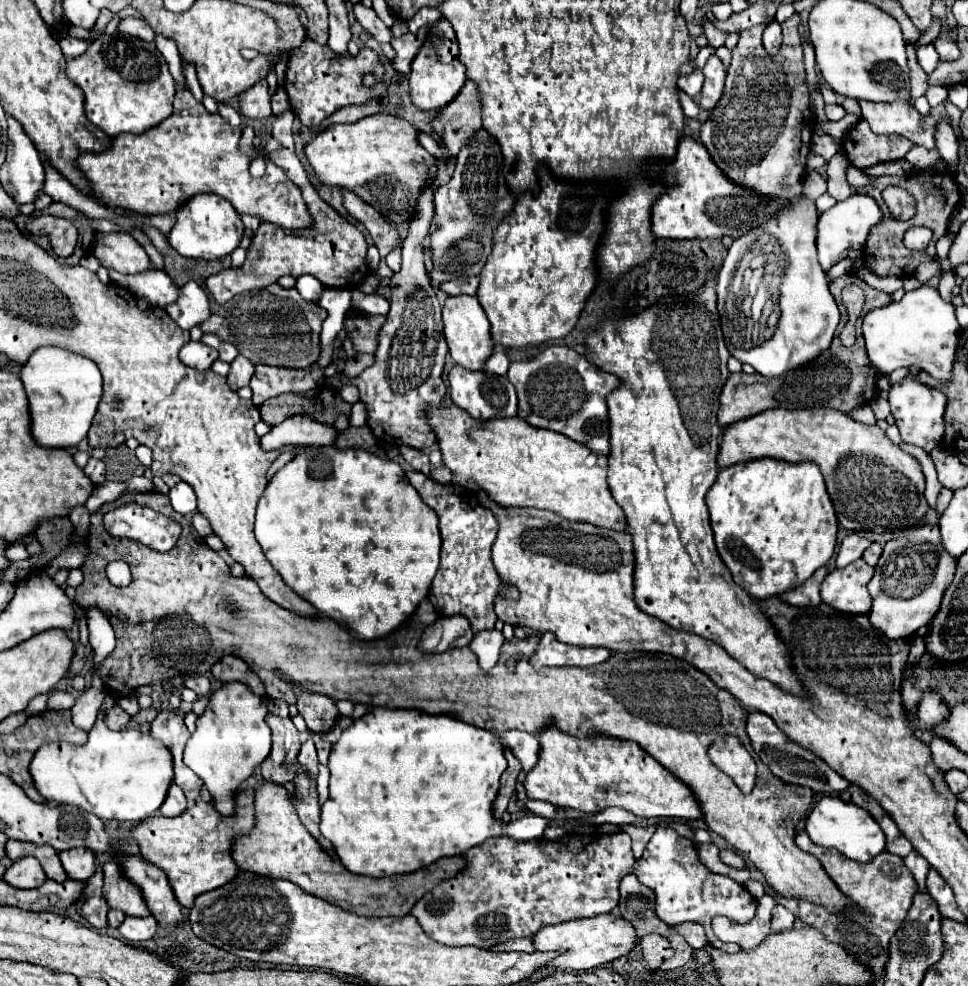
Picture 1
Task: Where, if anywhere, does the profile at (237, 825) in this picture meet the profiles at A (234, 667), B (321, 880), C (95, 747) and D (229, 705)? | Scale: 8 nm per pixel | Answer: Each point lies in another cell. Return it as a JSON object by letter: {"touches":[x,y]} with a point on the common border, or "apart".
{"A":"apart","B":{"touches":[245,834]},"C":{"touches":[149,816]},"D":{"touches":[226,814]}}

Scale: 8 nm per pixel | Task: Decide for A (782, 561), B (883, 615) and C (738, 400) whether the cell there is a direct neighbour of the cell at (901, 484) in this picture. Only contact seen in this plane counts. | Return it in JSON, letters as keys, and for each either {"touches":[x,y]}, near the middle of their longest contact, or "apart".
{"A":{"touches":[796,462]},"B":{"touches":[915,524]},"C":{"touches":[787,408]}}

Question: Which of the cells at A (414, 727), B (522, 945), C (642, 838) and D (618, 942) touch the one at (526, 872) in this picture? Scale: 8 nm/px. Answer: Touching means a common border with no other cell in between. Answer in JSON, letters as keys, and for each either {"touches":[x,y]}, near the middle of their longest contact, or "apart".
{"A":{"touches":[501,836]},"B":{"touches":[511,940]},"C":{"touches":[630,842]},"D":{"touches":[572,919]}}

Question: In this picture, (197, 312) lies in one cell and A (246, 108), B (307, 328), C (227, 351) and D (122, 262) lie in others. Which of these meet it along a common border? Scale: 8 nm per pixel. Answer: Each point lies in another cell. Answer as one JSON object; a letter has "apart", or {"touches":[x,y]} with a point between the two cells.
{"A":"apart","B":{"touches":[209,315]},"C":"apart","D":"apart"}

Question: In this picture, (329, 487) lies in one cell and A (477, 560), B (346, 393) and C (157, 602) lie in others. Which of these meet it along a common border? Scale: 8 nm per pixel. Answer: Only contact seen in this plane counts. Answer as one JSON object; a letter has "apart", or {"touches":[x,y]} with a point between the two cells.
{"A":{"touches":[438,528]},"B":"apart","C":{"touches":[373,638]}}

